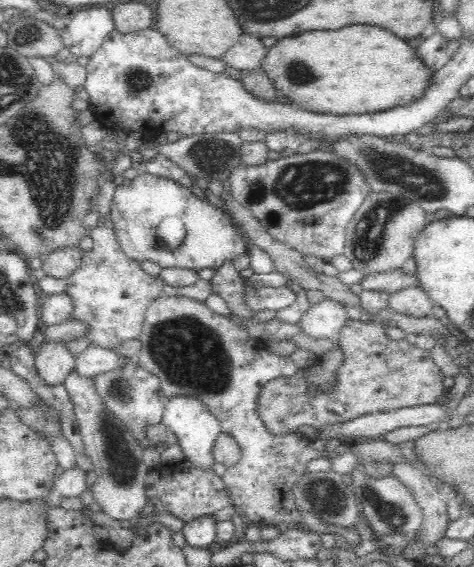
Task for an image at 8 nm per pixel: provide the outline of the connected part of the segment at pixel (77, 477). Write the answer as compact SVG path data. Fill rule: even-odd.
M76 463L72 468L66 469L60 476L55 477L52 488L45 500L48 508L60 507L61 500L68 497L78 499L79 495L87 490L87 472Z

